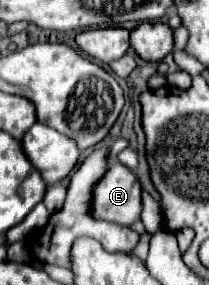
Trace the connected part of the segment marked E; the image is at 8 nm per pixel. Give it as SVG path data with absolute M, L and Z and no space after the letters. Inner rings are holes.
M120 163L110 165L106 175L102 175L102 181L94 185L90 213L94 219L118 225L140 221L142 193L136 175Z

